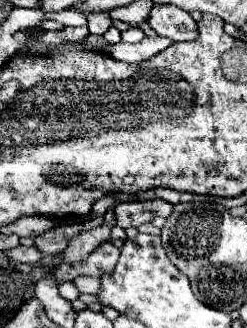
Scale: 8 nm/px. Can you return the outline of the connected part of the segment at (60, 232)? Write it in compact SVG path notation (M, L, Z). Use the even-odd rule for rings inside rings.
M96 217L96 219L88 221L88 223L56 225L56 227L48 229L48 231L44 231L44 233L38 237L36 247L38 247L38 251L40 251L42 255L56 255L56 253L60 253L60 251L68 245L68 241L70 241L74 235L78 235L80 231L86 231L86 229L90 229L90 227L96 227L96 225L100 225L100 223L104 223L104 217Z

